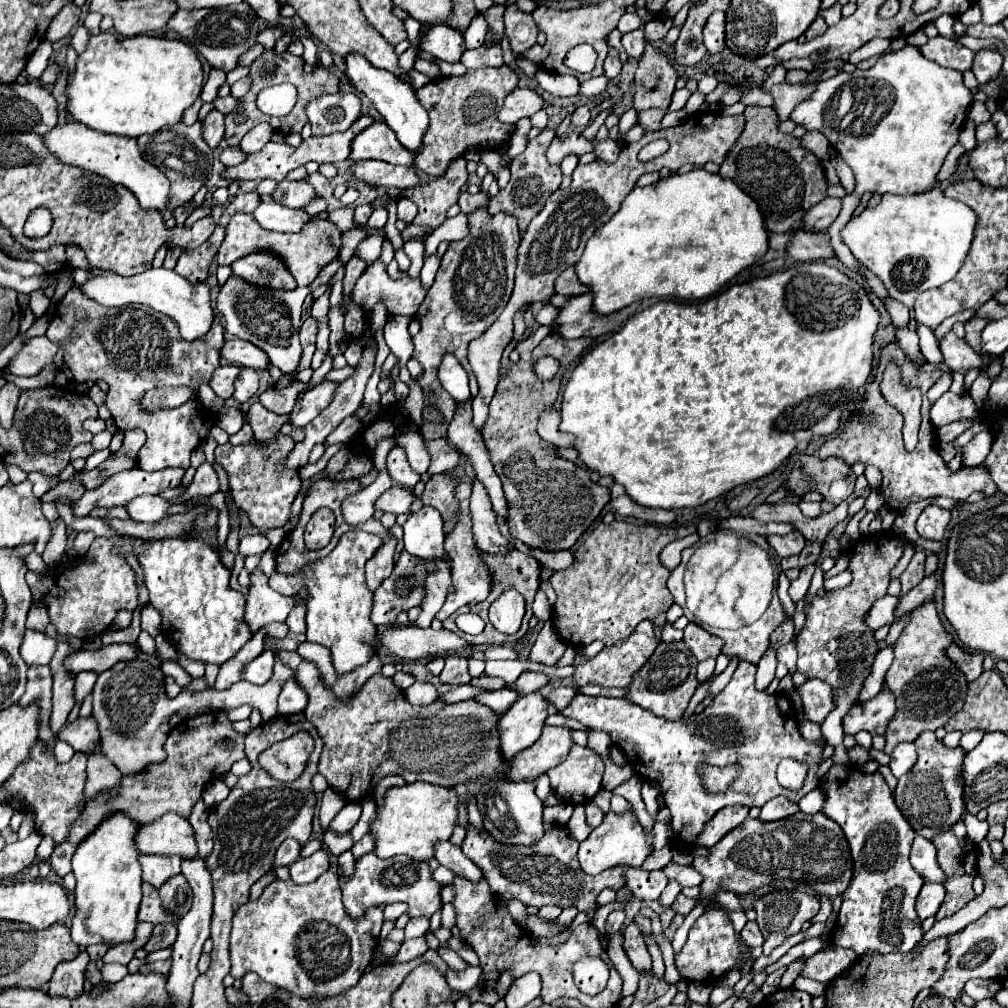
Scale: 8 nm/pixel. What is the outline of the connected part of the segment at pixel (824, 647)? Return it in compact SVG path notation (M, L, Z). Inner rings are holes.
M879 532L861 536L851 548L851 564L853 580L847 588L825 592L823 598L807 598L811 602L807 612L807 624L799 632L797 644L797 670L807 678L819 678L833 688L833 712L821 722L821 732L827 744L835 748L833 762L849 762L847 748L843 744L843 716L859 702L859 692L863 688L865 678L871 674L871 666L877 656L877 640L875 632L867 626L865 616L871 610L873 602L887 594L887 586L891 580L891 570L899 562L903 554L903 538L893 532Z

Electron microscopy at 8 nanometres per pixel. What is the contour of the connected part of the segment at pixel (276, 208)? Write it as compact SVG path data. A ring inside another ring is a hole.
M273 202L273 204L261 204L253 212L253 218L265 230L273 230L273 232L301 232L307 222L327 220L329 212L307 214L305 210L293 210L293 208L285 208L281 204Z

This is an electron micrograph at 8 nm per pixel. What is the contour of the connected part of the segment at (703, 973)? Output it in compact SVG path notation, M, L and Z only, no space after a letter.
M707 908L697 918L693 928L689 930L689 938L687 938L681 954L675 958L675 964L677 964L679 974L685 980L703 982L703 980L717 978L717 976L723 976L725 972L729 972L739 958L739 950L741 950L741 942L735 936L729 914L723 912L723 908Z

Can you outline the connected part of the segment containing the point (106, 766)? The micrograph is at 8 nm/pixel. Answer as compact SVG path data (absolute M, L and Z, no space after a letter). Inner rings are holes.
M93 752L87 756L87 786L85 786L85 800L91 800L101 790L109 790L119 784L121 772L101 754Z

